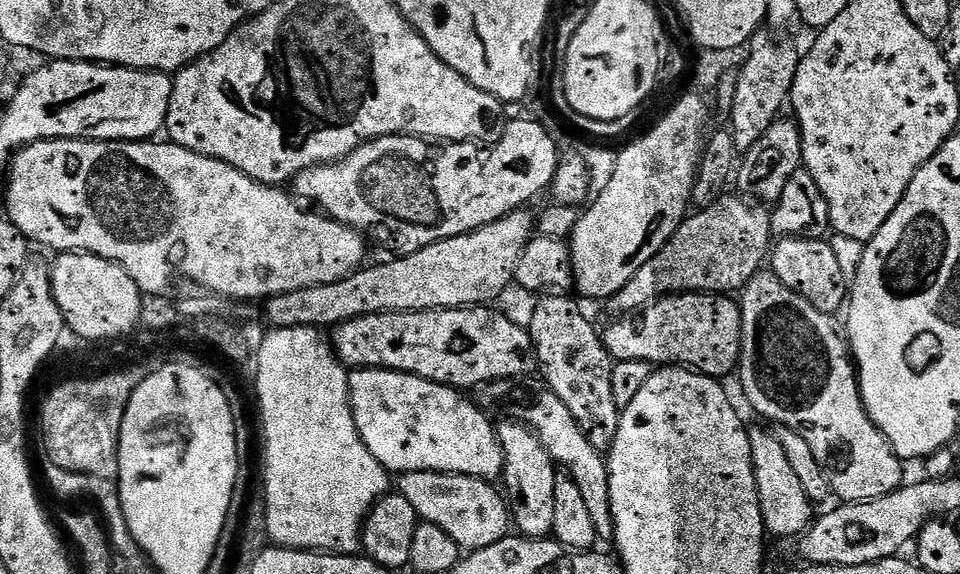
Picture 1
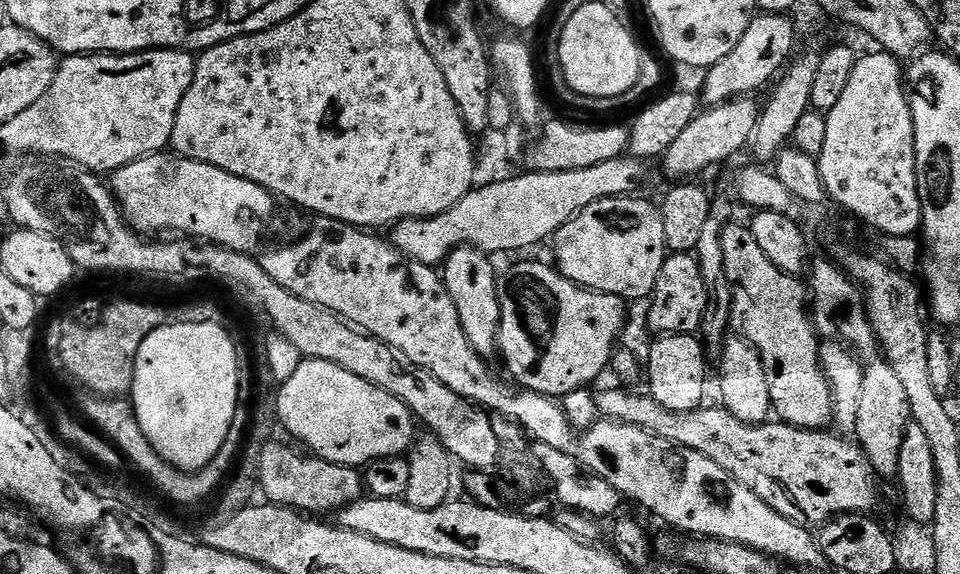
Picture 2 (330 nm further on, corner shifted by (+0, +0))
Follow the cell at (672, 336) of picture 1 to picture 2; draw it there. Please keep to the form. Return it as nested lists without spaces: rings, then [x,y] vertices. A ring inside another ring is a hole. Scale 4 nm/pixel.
[[[532,260],[526,261],[525,264],[514,265],[505,276],[503,273],[496,281],[496,289],[498,290],[498,302],[500,303],[500,329],[496,335],[498,352],[501,357],[504,355],[504,364],[508,367],[509,372],[507,375],[521,389],[537,392],[543,396],[563,398],[566,394],[570,394],[574,390],[588,388],[591,385],[591,380],[598,379],[603,374],[604,368],[606,372],[606,369],[611,365],[613,355],[618,348],[616,339],[619,338],[620,331],[624,328],[624,307],[626,307],[626,301],[623,296],[611,296],[609,292],[593,292],[590,288],[581,288],[573,280],[567,280],[555,267],[549,266],[547,268],[546,265],[535,264]]]

